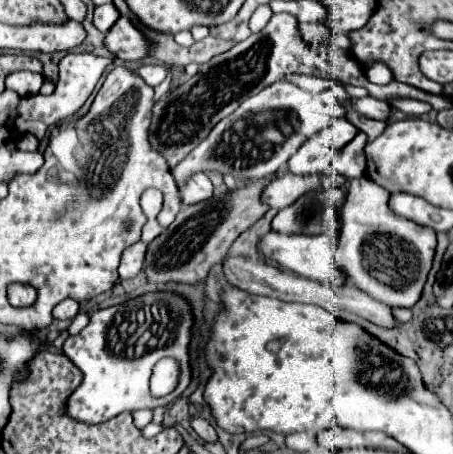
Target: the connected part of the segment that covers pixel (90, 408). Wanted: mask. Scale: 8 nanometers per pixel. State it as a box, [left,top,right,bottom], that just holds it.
[62,291,194,423]

